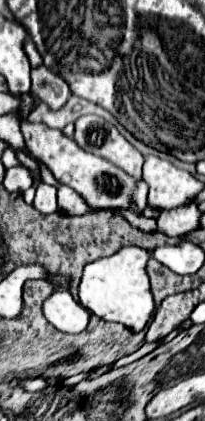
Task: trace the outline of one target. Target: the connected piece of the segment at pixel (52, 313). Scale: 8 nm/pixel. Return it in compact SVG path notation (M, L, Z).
M64 276L52 278L54 292L44 302L46 320L66 334L78 334L88 326L88 310L80 306L70 294L70 280Z

